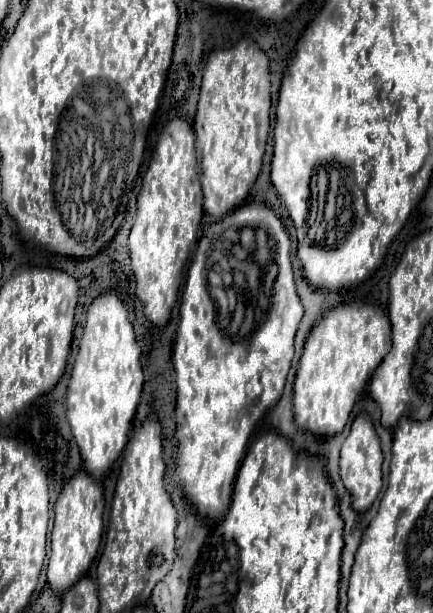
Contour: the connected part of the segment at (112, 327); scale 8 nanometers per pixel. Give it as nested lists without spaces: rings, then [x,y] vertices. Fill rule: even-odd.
[[[115,289],[95,297],[87,309],[87,325],[79,341],[79,353],[67,387],[67,421],[81,449],[85,469],[101,481],[121,455],[133,415],[141,397],[143,371],[141,349],[137,345],[127,305]]]

